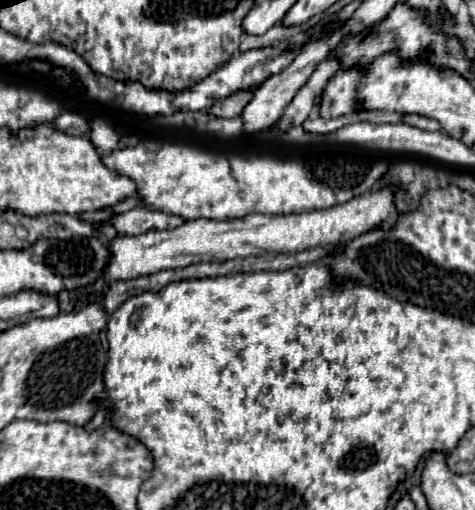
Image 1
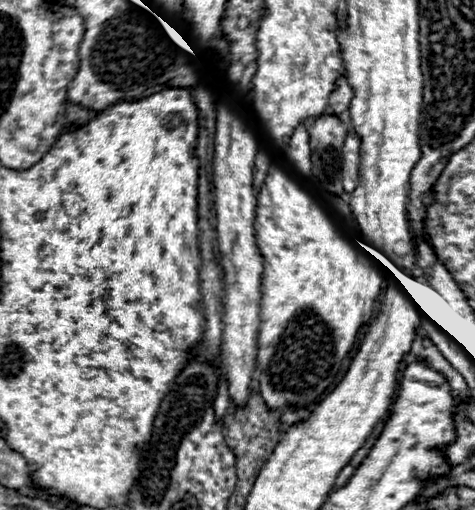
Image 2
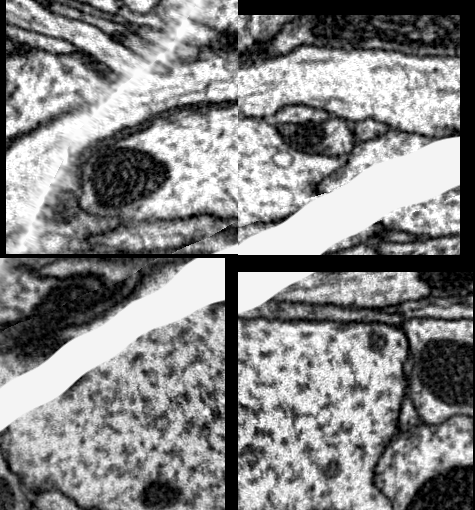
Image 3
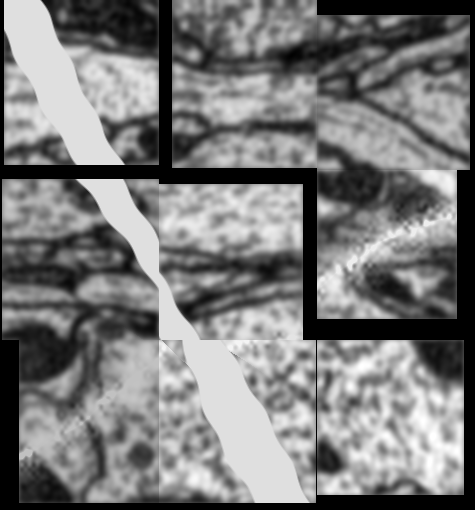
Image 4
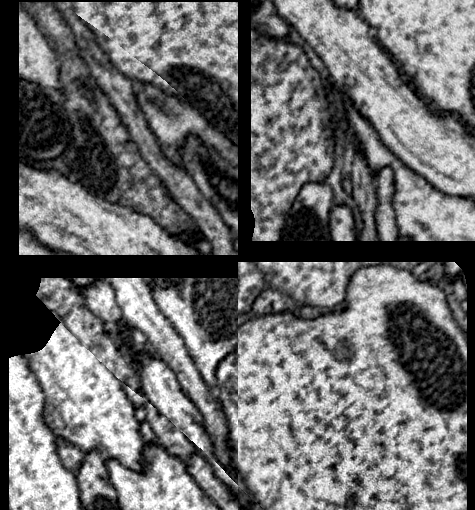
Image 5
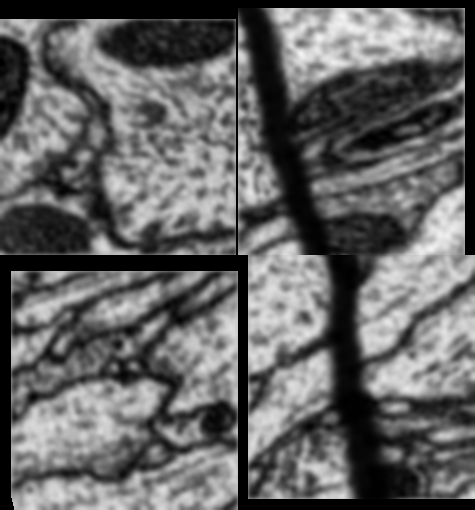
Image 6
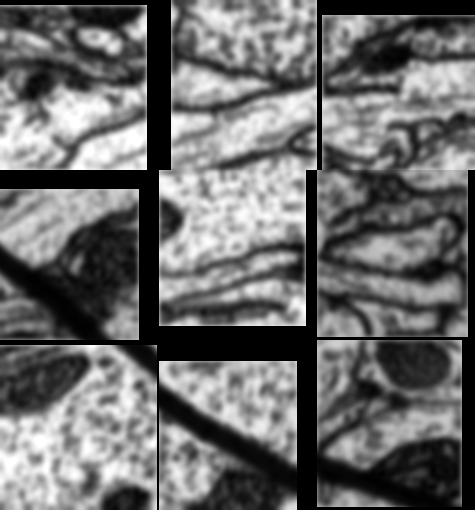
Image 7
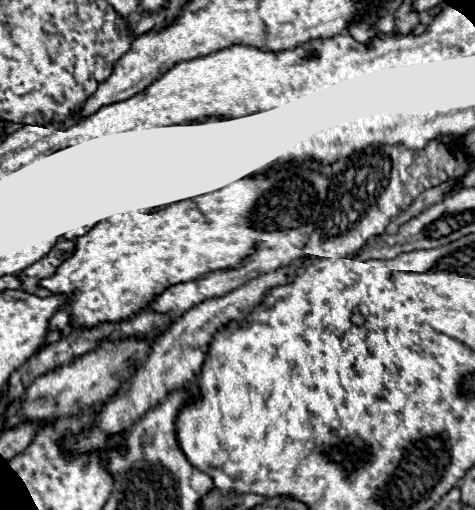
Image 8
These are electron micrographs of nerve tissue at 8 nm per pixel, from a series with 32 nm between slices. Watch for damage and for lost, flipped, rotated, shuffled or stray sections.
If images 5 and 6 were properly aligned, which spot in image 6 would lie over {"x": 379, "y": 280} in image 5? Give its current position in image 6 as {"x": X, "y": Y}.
{"x": 61, "y": 50}

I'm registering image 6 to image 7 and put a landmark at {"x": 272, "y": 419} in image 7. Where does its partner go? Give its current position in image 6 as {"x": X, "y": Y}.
{"x": 179, "y": 157}

